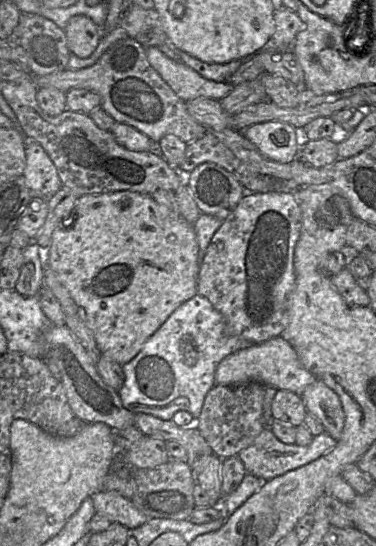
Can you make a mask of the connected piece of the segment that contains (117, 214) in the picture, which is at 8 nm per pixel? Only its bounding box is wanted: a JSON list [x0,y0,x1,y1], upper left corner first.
[44,191,199,365]

